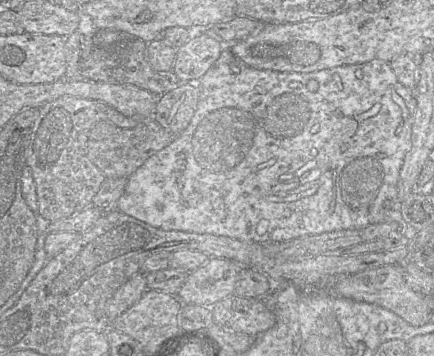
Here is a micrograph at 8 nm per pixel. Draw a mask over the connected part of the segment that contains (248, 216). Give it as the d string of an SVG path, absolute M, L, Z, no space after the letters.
M225 45L217 61L197 81L197 89L198 105L189 125L169 145L150 156L127 178L124 193L116 205L118 211L162 230L207 233L262 244L401 221L396 187L404 158L411 147L416 99L410 89L398 82L388 63L372 60L310 73L259 70L245 64L231 52L230 45Z

